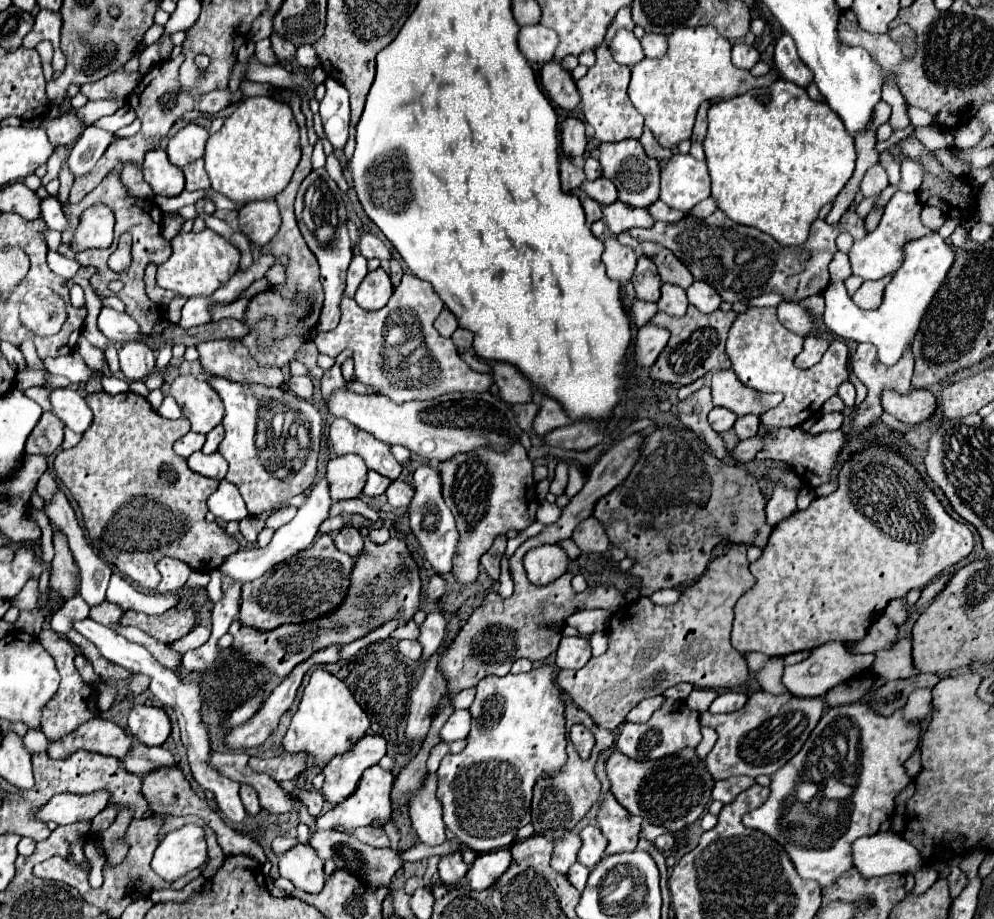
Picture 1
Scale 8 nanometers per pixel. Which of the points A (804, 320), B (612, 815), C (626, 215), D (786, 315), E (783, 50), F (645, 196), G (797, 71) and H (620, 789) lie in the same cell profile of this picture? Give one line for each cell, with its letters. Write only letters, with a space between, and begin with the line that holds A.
A D
B
C
E G
F
H

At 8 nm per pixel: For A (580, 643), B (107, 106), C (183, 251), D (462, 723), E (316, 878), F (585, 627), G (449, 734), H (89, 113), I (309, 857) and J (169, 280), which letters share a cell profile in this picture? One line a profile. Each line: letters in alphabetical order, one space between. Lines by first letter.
A
B H
C J
D G
E I
F

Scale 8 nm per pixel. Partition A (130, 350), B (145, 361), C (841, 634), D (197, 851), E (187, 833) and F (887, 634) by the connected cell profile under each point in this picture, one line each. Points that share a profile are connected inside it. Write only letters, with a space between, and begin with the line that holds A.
A B
C
D E
F

